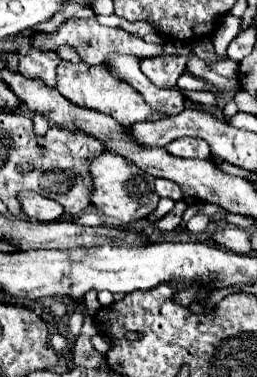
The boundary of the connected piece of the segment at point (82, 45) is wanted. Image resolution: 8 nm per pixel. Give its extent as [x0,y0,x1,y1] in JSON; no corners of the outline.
[30,18,206,80]

